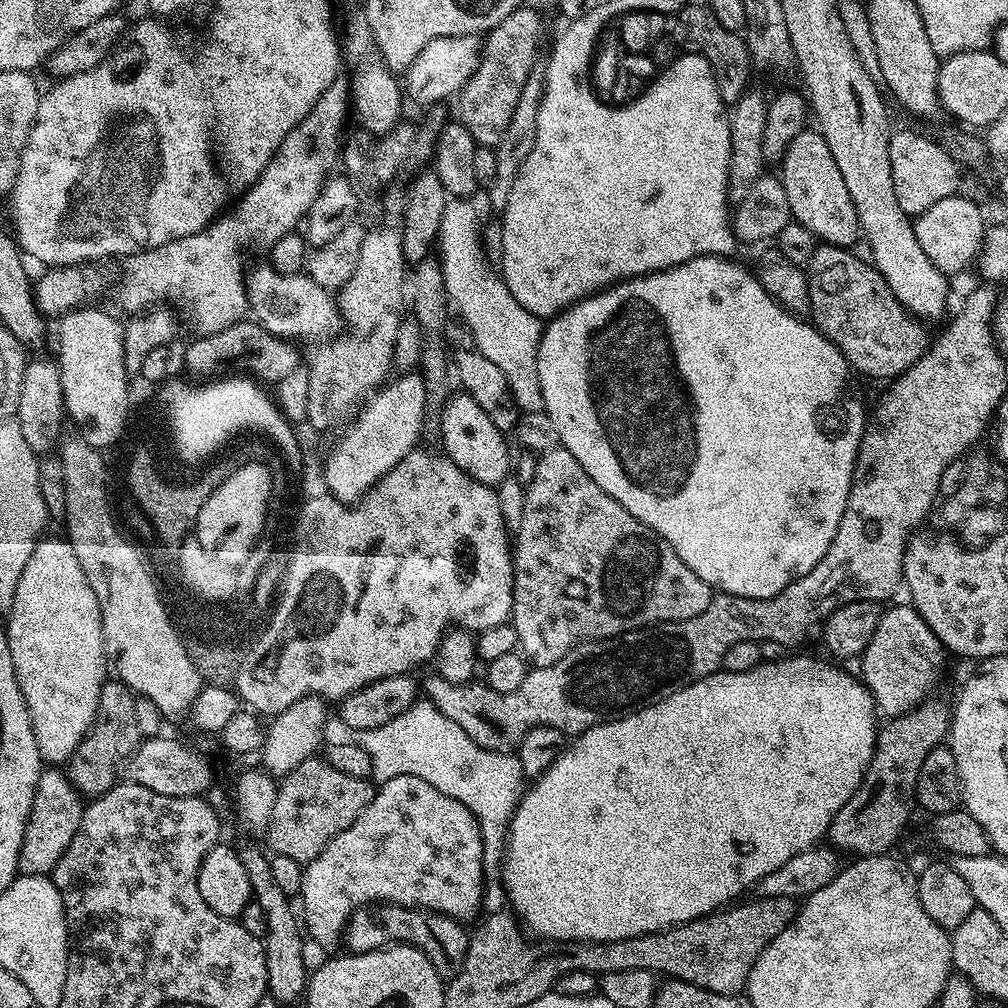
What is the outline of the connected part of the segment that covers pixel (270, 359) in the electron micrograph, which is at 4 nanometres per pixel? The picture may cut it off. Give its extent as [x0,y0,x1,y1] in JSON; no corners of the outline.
[184,318,302,386]

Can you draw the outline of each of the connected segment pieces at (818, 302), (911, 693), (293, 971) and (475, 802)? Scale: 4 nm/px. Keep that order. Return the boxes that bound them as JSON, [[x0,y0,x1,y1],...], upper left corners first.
[[806,243,930,382],[862,604,946,718],[239,848,310,1004],[354,698,526,885]]

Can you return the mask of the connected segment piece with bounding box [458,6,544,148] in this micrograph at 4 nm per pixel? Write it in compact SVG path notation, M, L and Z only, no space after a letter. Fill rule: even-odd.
M531 6L516 8L505 20L483 37L478 70L458 93L460 100L459 123L470 130L477 145L495 148L510 127L514 106L522 95L522 86L537 67L536 55L540 52L540 39L544 36L544 20Z

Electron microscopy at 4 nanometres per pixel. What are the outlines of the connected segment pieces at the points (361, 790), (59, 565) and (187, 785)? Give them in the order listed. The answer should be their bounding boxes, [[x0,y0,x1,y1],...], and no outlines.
[[266,755,374,864],[6,539,106,766],[123,734,212,798]]

